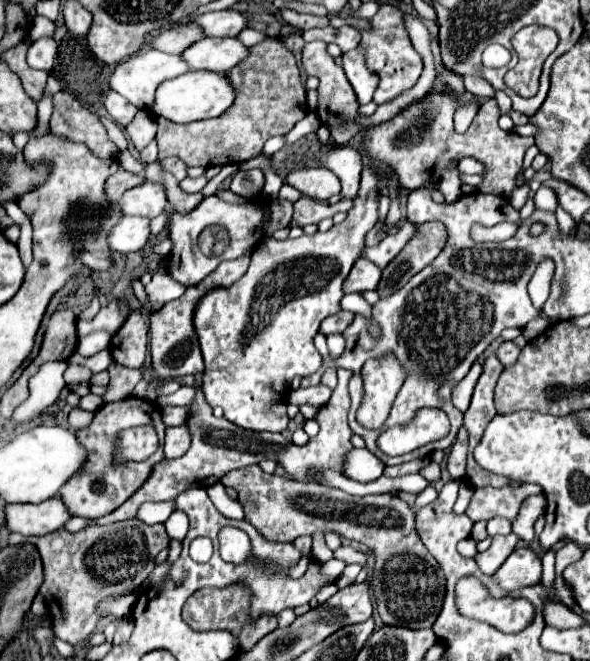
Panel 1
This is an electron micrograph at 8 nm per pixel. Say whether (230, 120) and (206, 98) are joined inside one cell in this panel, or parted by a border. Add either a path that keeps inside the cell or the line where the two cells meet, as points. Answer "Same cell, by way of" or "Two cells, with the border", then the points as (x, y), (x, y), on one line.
Two cells, with the border (158, 118), (168, 119), (173, 123), (187, 124), (193, 121), (220, 117), (233, 105), (235, 100), (234, 87), (229, 83), (225, 74)

